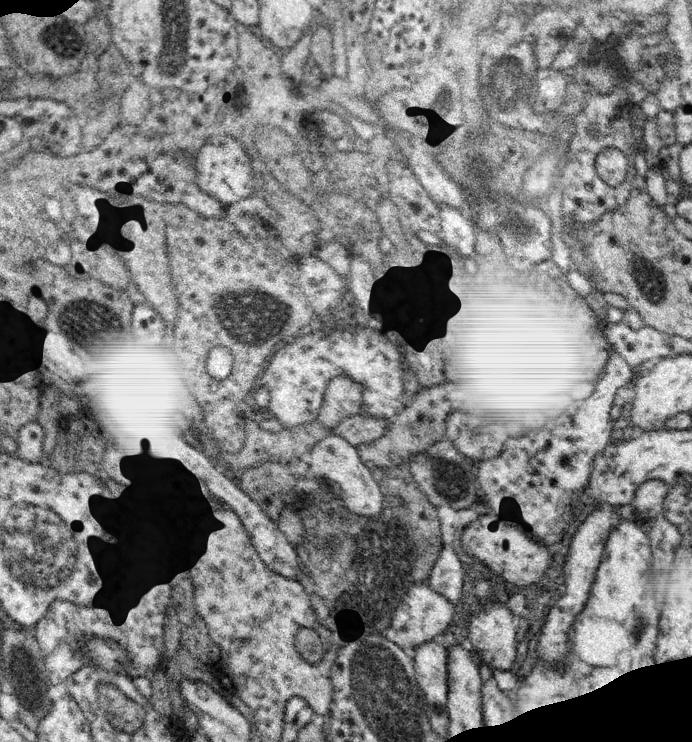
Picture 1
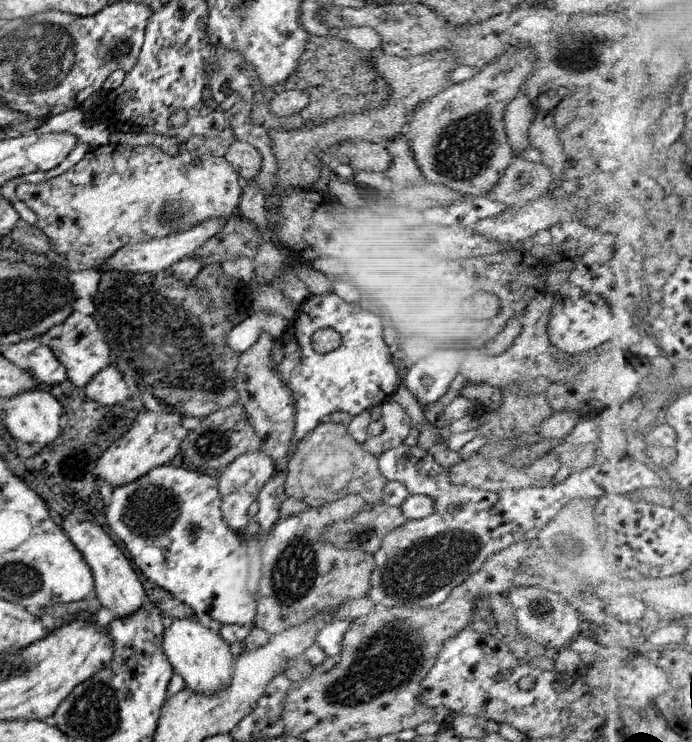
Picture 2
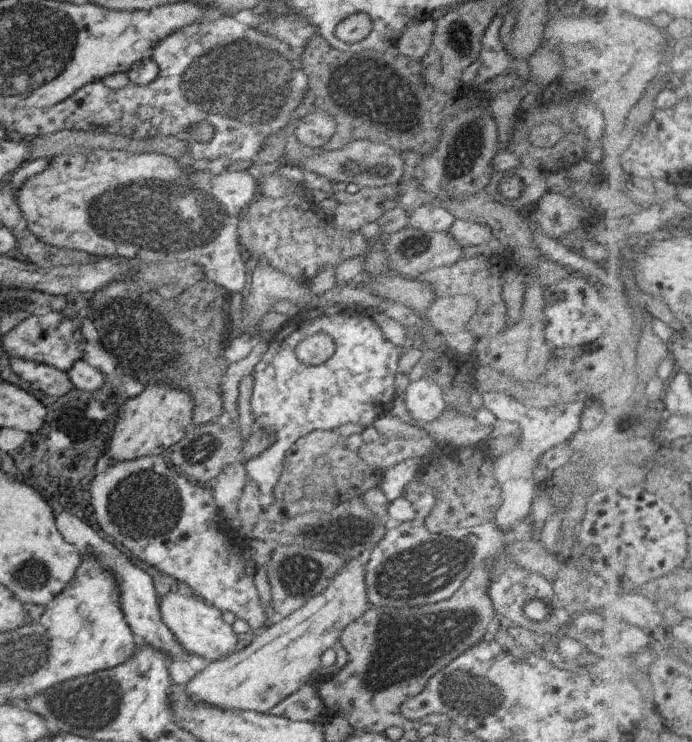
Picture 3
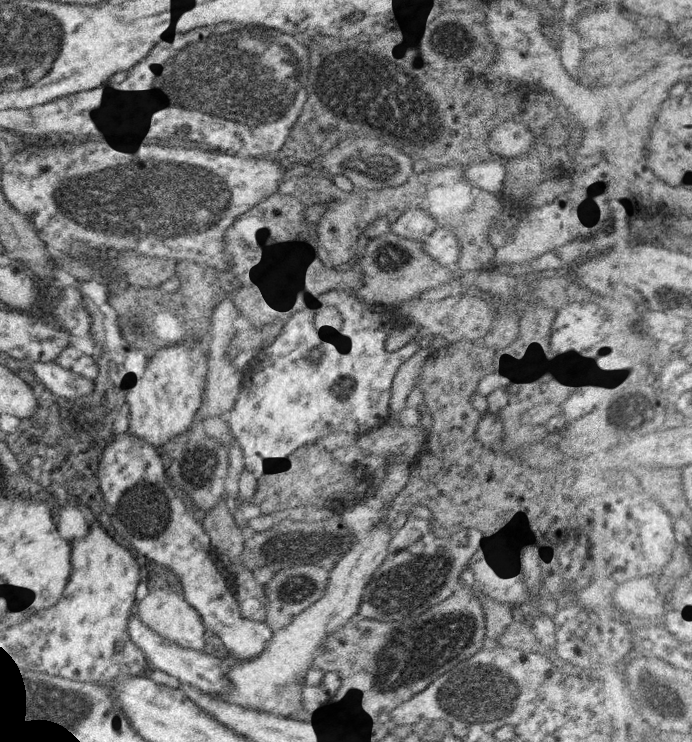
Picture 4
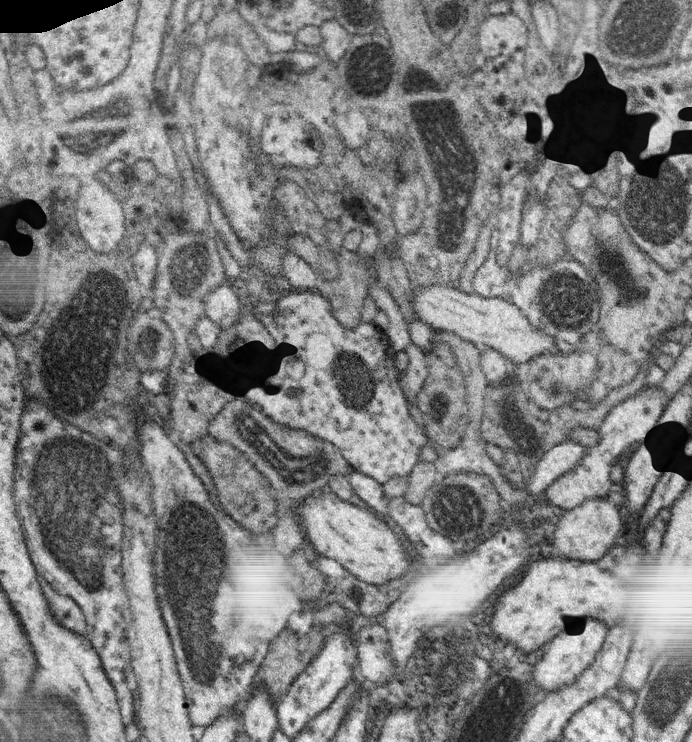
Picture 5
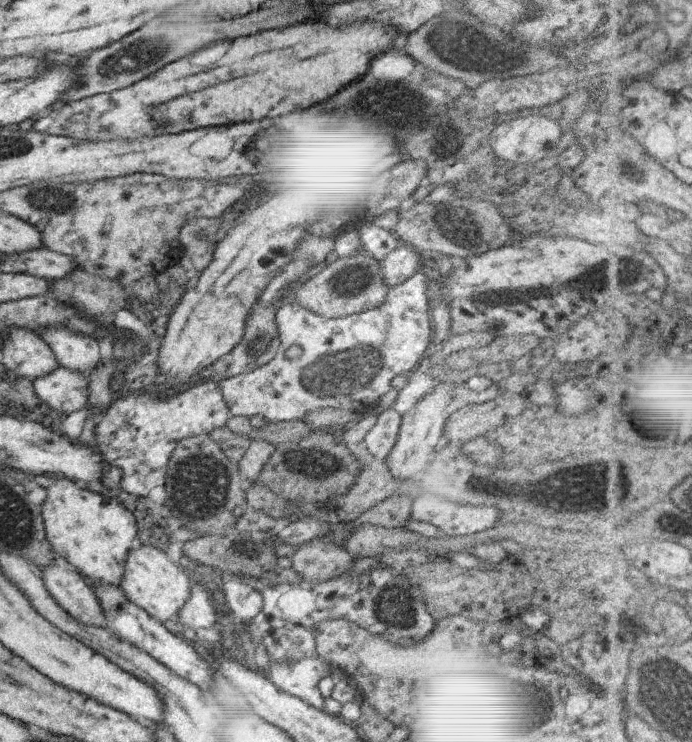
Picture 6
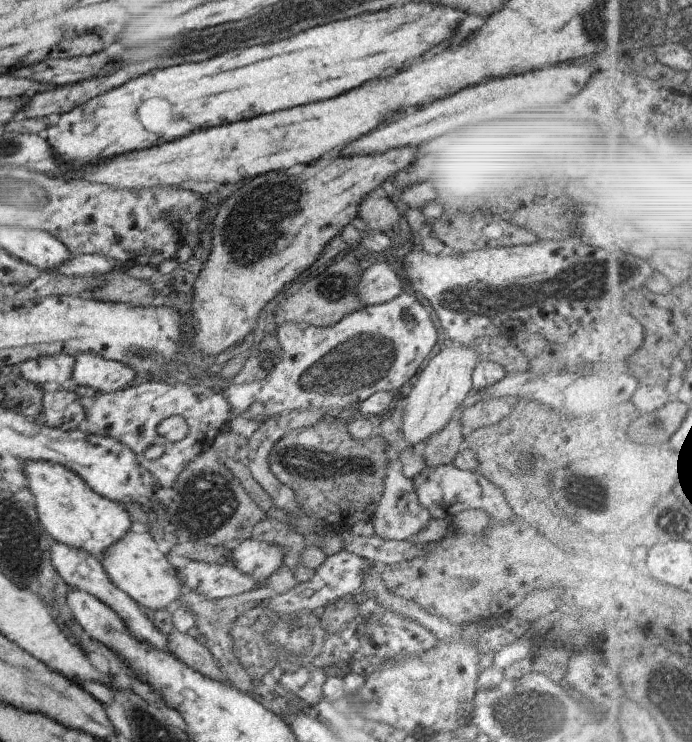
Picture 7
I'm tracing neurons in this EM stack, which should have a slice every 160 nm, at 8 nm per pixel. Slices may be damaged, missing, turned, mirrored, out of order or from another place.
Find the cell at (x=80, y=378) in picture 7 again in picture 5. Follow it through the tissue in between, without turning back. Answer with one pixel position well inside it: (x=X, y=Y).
(x=329, y=674)

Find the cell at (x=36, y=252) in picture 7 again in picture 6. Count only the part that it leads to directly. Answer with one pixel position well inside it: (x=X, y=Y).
(x=8, y=235)

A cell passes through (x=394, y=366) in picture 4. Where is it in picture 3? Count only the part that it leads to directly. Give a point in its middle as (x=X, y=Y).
(x=356, y=385)

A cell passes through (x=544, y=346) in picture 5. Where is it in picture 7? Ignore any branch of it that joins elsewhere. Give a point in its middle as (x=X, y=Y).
(x=434, y=396)

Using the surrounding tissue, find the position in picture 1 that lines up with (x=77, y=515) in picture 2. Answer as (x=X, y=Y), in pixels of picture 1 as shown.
(x=562, y=581)

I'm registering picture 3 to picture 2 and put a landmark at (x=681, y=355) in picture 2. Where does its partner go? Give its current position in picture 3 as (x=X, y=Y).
(x=678, y=343)

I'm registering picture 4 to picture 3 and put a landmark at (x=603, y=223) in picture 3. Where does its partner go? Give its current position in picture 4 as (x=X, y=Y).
(x=611, y=231)

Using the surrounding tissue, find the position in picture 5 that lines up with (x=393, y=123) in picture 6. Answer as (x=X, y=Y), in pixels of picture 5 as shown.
(x=95, y=346)

